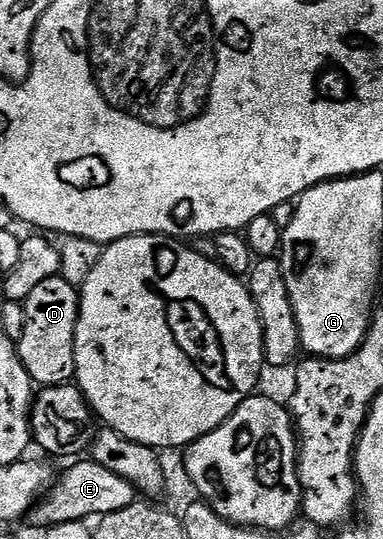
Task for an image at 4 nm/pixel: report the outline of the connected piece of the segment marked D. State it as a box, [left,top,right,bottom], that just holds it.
[17,275,80,388]

